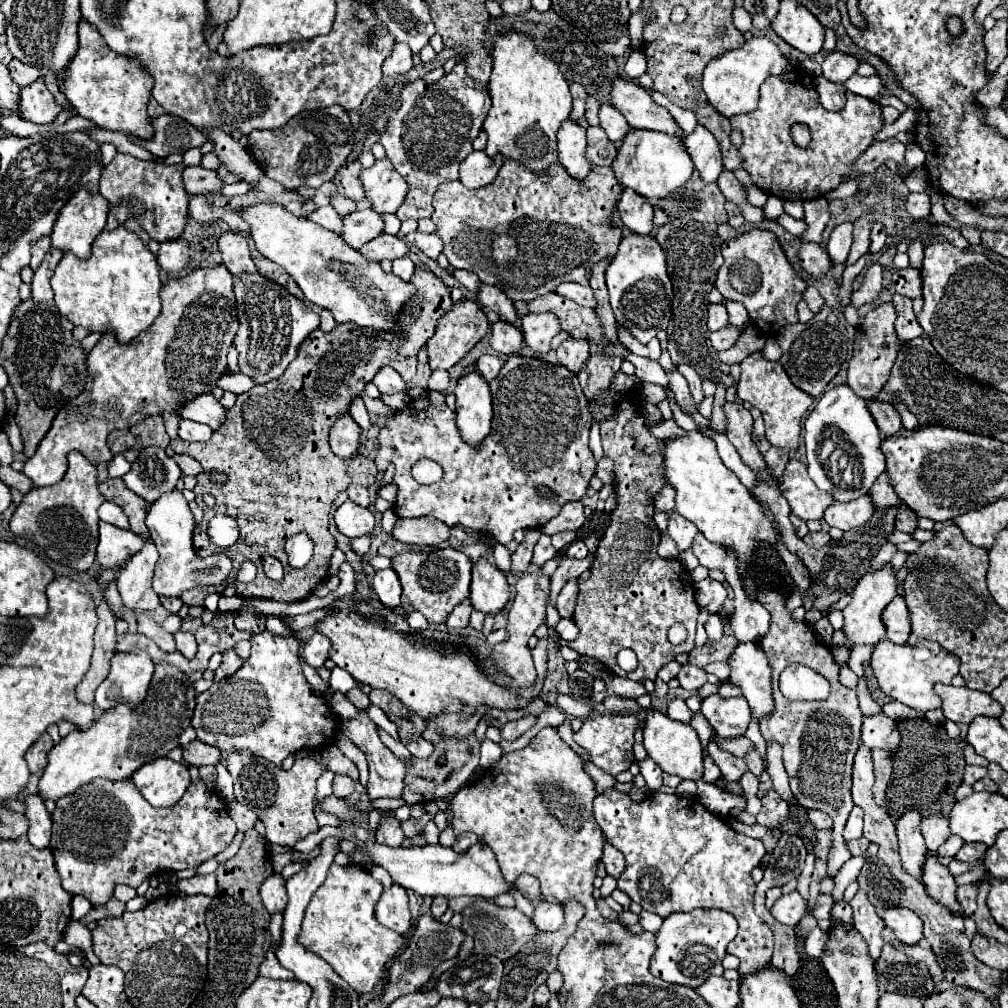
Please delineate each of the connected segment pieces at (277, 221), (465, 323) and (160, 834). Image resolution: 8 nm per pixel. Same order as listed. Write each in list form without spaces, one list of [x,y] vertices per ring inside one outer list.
[[[257,203],[241,213],[251,225],[255,247],[293,277],[305,299],[329,309],[337,323],[353,321],[361,327],[399,331],[395,327],[395,315],[415,293],[411,283],[397,279],[393,273],[385,273],[379,263],[369,263],[359,251],[343,243],[339,235],[303,217],[295,217],[281,205]]]
[[[461,299],[451,305],[451,309],[439,319],[435,335],[427,341],[429,345],[429,367],[435,369],[451,369],[459,363],[489,331],[489,321],[481,307],[471,299]]]
[[[95,779],[87,783],[79,791],[69,797],[63,797],[55,803],[53,813],[53,839],[51,851],[55,857],[55,865],[61,877],[61,885],[71,895],[83,895],[93,905],[105,905],[113,897],[113,889],[117,883],[143,883],[147,877],[165,871],[179,871],[187,867],[197,867],[199,863],[221,853],[237,833],[233,819],[227,813],[225,801],[211,789],[205,779],[191,781],[185,795],[171,809],[155,809],[151,807],[137,791],[137,787],[125,781],[109,781]]]

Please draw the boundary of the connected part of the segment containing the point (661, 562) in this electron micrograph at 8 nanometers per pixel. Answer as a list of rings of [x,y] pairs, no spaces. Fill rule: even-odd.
[[[633,397],[617,403],[615,413],[601,421],[603,451],[615,463],[615,493],[617,507],[613,511],[611,525],[599,541],[595,561],[591,567],[591,579],[579,581],[579,597],[573,621],[579,627],[579,637],[569,643],[581,655],[599,659],[609,671],[633,681],[655,679],[657,671],[673,661],[679,653],[689,653],[695,645],[697,627],[697,603],[691,577],[677,559],[663,559],[657,555],[661,533],[653,521],[653,495],[665,485],[665,471],[661,471],[661,459],[665,453],[665,441],[651,435],[647,419],[641,413],[641,397]],[[673,623],[685,623],[689,639],[673,645],[667,639],[667,629]],[[629,647],[637,653],[639,667],[633,673],[623,671],[617,665],[617,651]]]

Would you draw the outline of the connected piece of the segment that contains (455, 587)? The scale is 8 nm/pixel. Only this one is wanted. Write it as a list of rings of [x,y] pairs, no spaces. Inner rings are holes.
[[[453,547],[421,551],[421,553],[401,553],[393,559],[391,567],[397,571],[403,585],[401,605],[405,613],[417,609],[427,617],[429,623],[443,623],[451,613],[451,609],[469,597],[473,563],[465,553]]]

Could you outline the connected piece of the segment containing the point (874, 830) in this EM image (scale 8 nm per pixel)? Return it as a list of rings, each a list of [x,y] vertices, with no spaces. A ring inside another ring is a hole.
[[[859,745],[859,751],[855,755],[853,763],[853,803],[859,805],[864,811],[863,837],[879,845],[879,851],[875,859],[867,861],[859,873],[859,887],[867,893],[869,901],[875,905],[877,911],[883,911],[887,907],[905,907],[915,911],[925,925],[925,939],[931,943],[931,949],[937,957],[939,967],[943,969],[945,979],[949,981],[951,987],[971,987],[975,991],[985,993],[989,999],[995,1001],[995,995],[999,991],[999,981],[1001,981],[1001,971],[991,969],[985,963],[979,963],[977,957],[973,957],[971,951],[971,941],[965,935],[965,925],[961,915],[953,915],[947,907],[937,903],[929,893],[925,891],[923,881],[913,879],[903,867],[901,867],[901,857],[897,855],[897,833],[895,833],[895,820],[883,807],[877,807],[873,797],[871,797],[871,787],[873,787],[873,763],[871,763],[871,751],[865,745]]]

